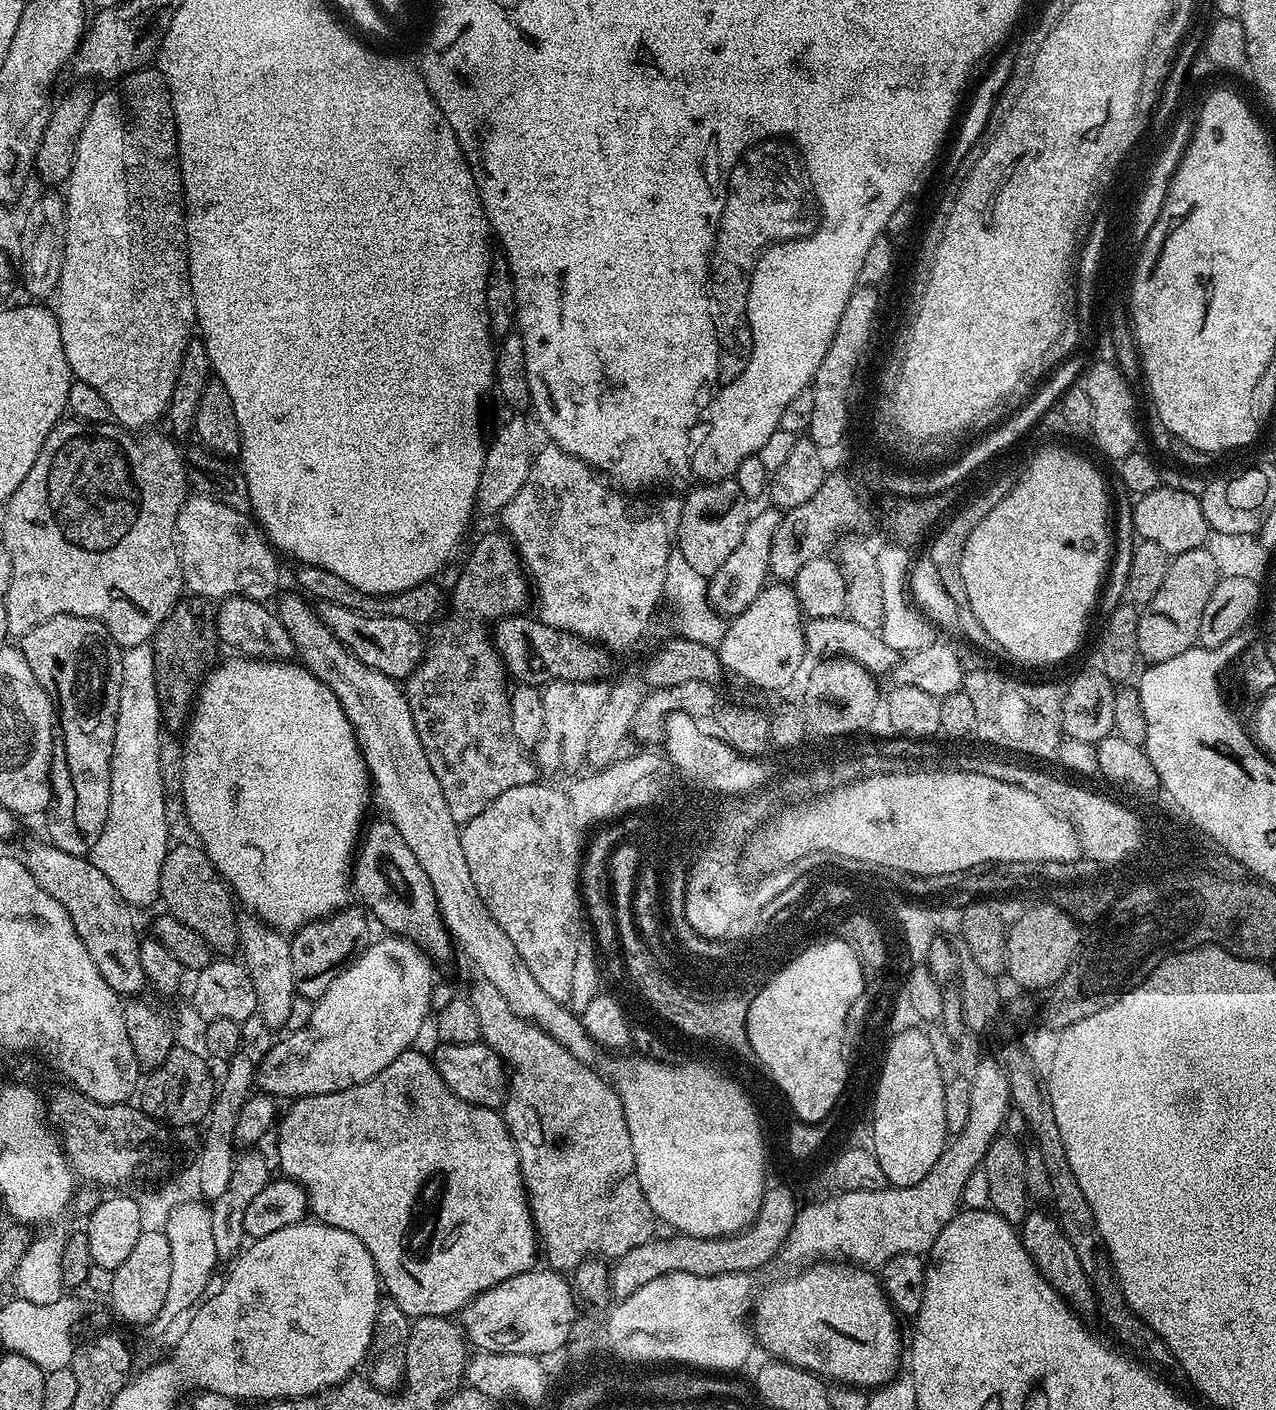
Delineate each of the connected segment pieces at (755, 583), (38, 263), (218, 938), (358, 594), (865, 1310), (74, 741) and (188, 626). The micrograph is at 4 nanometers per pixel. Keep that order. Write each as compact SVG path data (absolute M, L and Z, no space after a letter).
M772 506L757 515L755 513L749 519L737 549L726 558L725 565L709 577L708 601L720 615L728 618L740 615L767 585L770 576L770 547L781 515L781 511Z
M48 190L45 196L40 196L29 203L26 214L26 226L23 227L21 244L18 251L18 280L24 283L29 297L44 302L55 297L60 286L62 262L64 261L64 239L68 229L68 206L63 195L55 196L55 191Z
M176 842L169 847L162 863L159 899L168 907L165 908L167 915L178 918L183 924L190 926L194 934L202 934L205 942L212 947L213 953L232 954L237 951L240 943L237 905L228 885L221 880L216 867L199 843Z
M300 564L297 569L296 584L301 588L297 589L301 593L307 594L316 602L325 602L327 604L333 604L334 606L346 606L346 610L364 612L368 616L402 618L406 622L417 626L431 625L441 615L440 588L436 585L436 582L419 584L410 590L399 592L393 596L378 597L371 596L362 590L358 590L354 586L350 586L350 582L342 582L342 578L338 578L338 574L330 574L330 570L322 570L313 564Z
M817 1262L811 1266L801 1267L793 1276L788 1276L785 1280L776 1280L769 1288L759 1289L754 1300L754 1307L750 1313L750 1324L754 1329L754 1340L769 1352L769 1357L779 1358L785 1364L793 1364L807 1372L813 1372L815 1376L823 1378L828 1382L839 1382L841 1384L851 1384L853 1388L863 1388L865 1390L875 1390L883 1388L885 1384L897 1379L900 1368L900 1324L898 1313L888 1301L888 1295L884 1292L884 1286L879 1279L869 1269L861 1268L855 1264L847 1262Z
M81 616L50 618L19 637L18 647L26 662L30 662L30 670L34 670L34 678L38 678L40 685L46 687L50 684L50 695L58 713L58 732L64 739L64 748L66 748L68 778L74 792L70 824L68 820L64 824L46 822L46 832L52 835L49 836L51 843L66 854L88 856L91 848L98 841L98 836L102 834L103 827L106 826L111 800L111 758L115 742L119 690L122 687L122 649L114 642L106 625L94 618Z
M195 594L185 595L176 608L160 623L160 629L150 641L154 652L154 678L160 699L163 727L168 732L185 731L190 709L204 677L217 663L216 614L213 601Z

